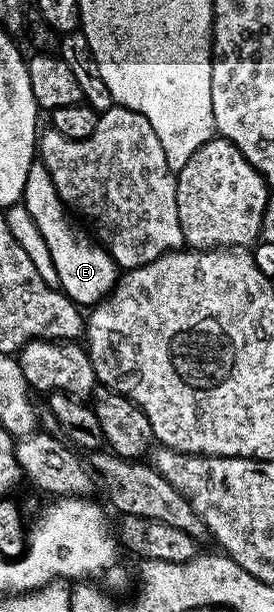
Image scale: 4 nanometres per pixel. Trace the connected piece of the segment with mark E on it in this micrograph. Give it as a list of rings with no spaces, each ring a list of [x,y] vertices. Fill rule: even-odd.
[[[40,162],[33,163],[28,170],[21,203],[32,214],[32,222],[36,222],[44,242],[48,242],[52,266],[56,266],[58,275],[57,287],[79,306],[93,306],[105,300],[118,282],[120,269],[85,227],[77,228],[70,221],[71,213],[59,198],[50,171]]]

